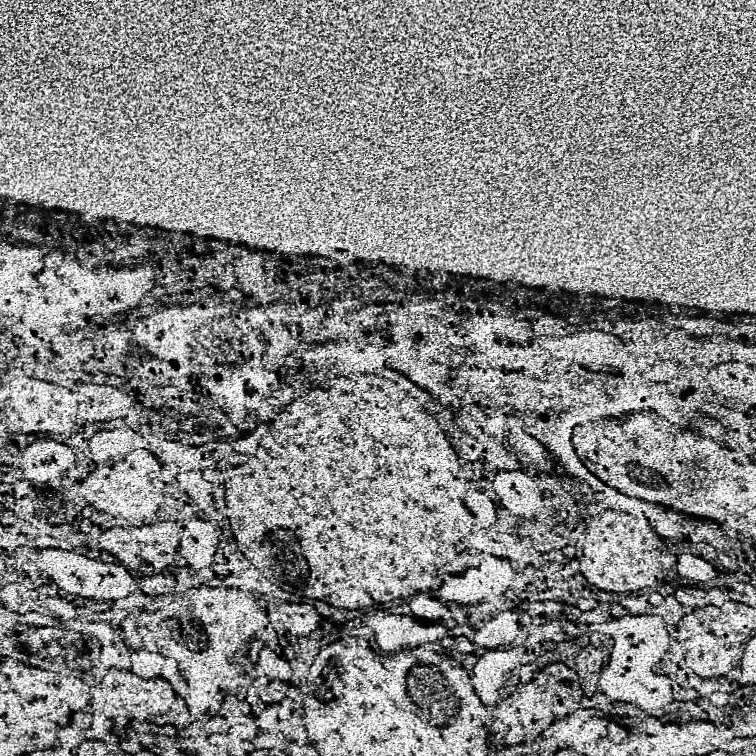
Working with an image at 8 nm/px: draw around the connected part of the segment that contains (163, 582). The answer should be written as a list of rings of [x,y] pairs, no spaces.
[[[149,576],[139,584],[141,592],[149,594],[149,596],[165,596],[171,594],[175,590],[175,578],[173,576]]]

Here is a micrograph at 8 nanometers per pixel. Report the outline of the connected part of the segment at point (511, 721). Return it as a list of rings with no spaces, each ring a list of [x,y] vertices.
[[[561,662],[549,664],[538,672],[533,682],[521,686],[511,698],[501,700],[490,712],[491,741],[496,749],[527,744],[549,729],[549,724],[573,714],[577,702],[584,698],[579,678]]]

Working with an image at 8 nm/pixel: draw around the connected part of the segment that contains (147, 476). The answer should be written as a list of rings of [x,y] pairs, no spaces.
[[[133,450],[111,466],[97,466],[81,484],[83,498],[89,506],[119,520],[143,520],[153,516],[163,504],[163,488],[161,466],[149,450]]]

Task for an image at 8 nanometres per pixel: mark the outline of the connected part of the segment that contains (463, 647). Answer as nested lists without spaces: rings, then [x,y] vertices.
[[[445,638],[441,642],[441,648],[450,648],[449,650],[453,650],[457,654],[469,654],[473,650],[473,644],[465,638]]]

